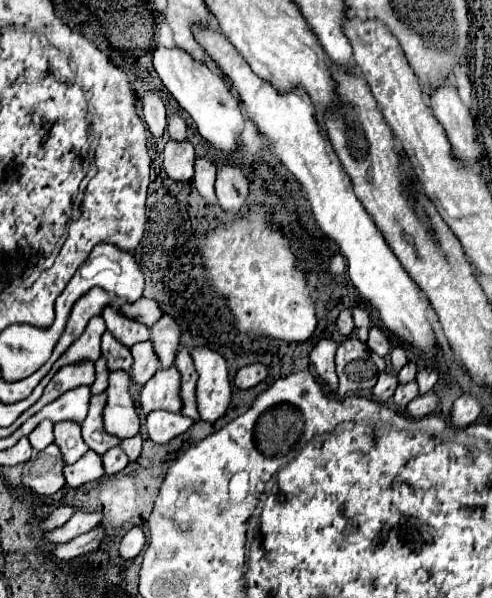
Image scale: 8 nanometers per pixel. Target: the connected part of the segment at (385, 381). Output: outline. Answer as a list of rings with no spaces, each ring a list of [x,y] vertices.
[[[380,373],[378,383],[376,383],[376,387],[374,387],[374,397],[376,397],[376,401],[380,401],[380,403],[388,401],[388,399],[394,395],[396,387],[398,387],[398,377],[396,377],[394,373]]]

